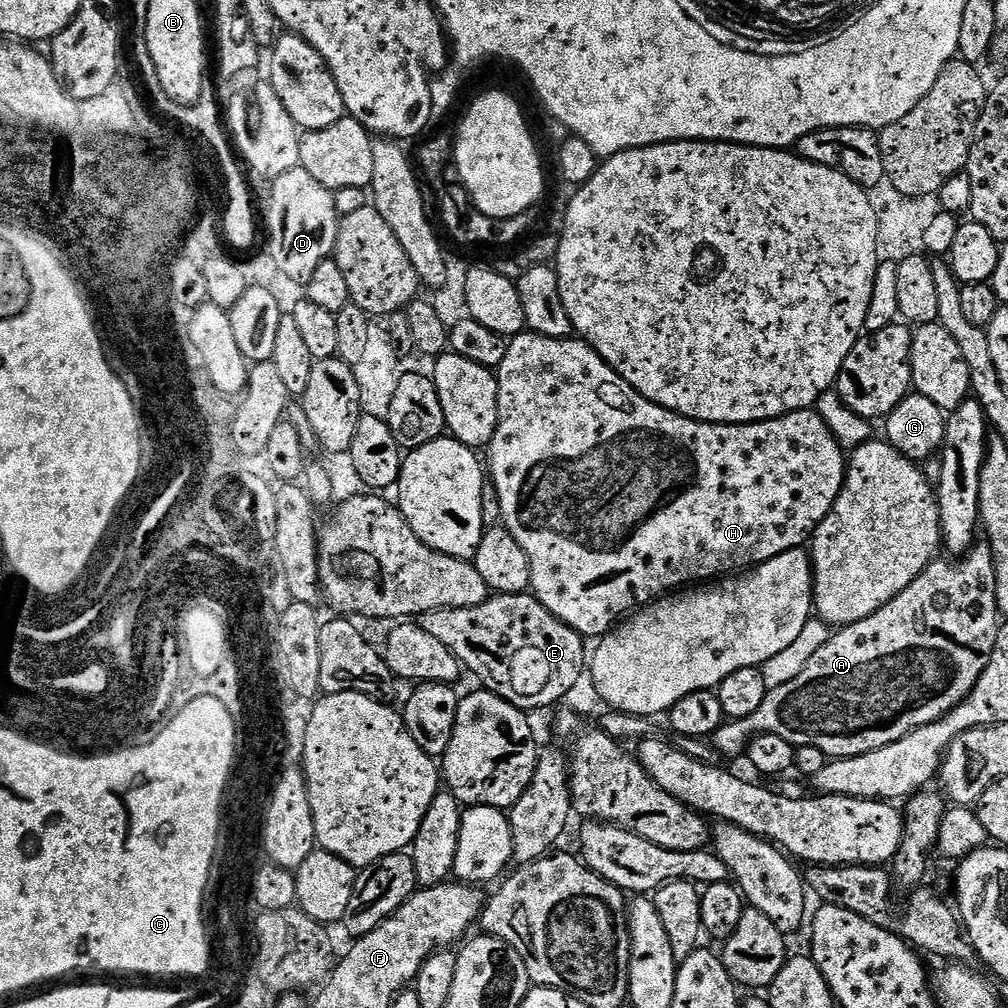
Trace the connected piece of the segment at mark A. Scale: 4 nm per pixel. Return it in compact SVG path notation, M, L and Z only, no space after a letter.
M984 542L973 543L972 547L959 557L960 564L951 564L948 560L940 559L933 559L932 563L927 564L922 570L922 574L918 574L918 578L914 578L914 582L910 582L910 586L906 586L906 590L902 590L902 594L898 594L893 600L886 602L886 606L882 606L877 612L870 614L870 618L841 627L837 631L840 632L837 636L830 637L805 662L804 669L797 676L790 677L785 684L780 684L777 688L769 687L767 694L762 698L762 706L758 706L758 710L754 710L754 714L750 714L747 720L728 720L721 724L720 729L713 732L710 737L715 751L719 755L721 752L724 756L736 756L740 751L743 753L749 747L750 737L753 734L768 733L778 735L795 746L811 745L828 758L857 756L866 754L870 750L878 750L882 746L890 746L890 742L898 742L898 738L910 734L910 730L918 730L918 726L926 726L930 722L940 720L951 708L957 708L975 686L976 677L982 674L982 670L986 670L986 666L990 662L990 654L994 650L996 639L1000 633L1001 621L998 619L996 610L996 575L994 574L992 551Z

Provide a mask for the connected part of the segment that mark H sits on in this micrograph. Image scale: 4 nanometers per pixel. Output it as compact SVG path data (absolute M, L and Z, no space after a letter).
M531 330L511 337L508 340L506 358L502 358L500 367L495 369L500 421L492 443L486 448L490 484L491 487L492 484L496 487L496 500L500 503L500 516L504 519L501 520L503 527L522 546L530 562L531 591L559 620L569 624L581 636L599 638L625 614L647 606L673 590L680 590L697 582L712 582L717 578L751 569L755 565L765 564L770 558L791 548L799 548L816 525L826 518L829 510L828 496L832 496L832 492L824 492L824 480L828 480L832 488L836 488L836 480L844 480L844 475L840 473L840 464L846 460L846 452L843 447L836 452L841 445L839 441L832 444L834 440L828 440L833 432L831 429L824 432L827 423L825 421L820 424L823 417L816 410L791 412L773 420L759 420L756 424L703 424L701 420L679 416L676 412L650 402L643 394L619 379L607 380L600 373L600 368L602 369L600 357L585 340L555 340L549 336L538 336Z

